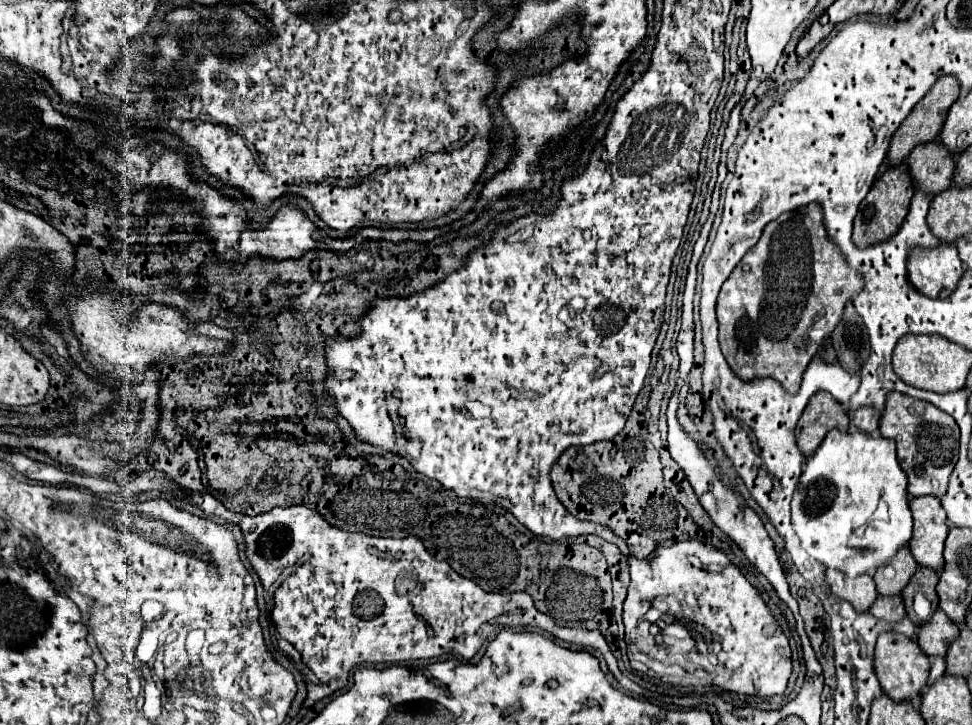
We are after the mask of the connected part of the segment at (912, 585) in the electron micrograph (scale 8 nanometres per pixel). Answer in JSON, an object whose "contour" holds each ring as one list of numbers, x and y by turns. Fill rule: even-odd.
{"contour":[[919,568,915,572,915,576,911,578,911,582,905,586,907,590,903,590,903,602,905,602,905,610,907,610,907,616,913,624,919,624,917,616,915,616,915,610,913,610,913,596,915,592,935,592,935,586,939,582,939,576,935,574,935,570,931,568]]}

